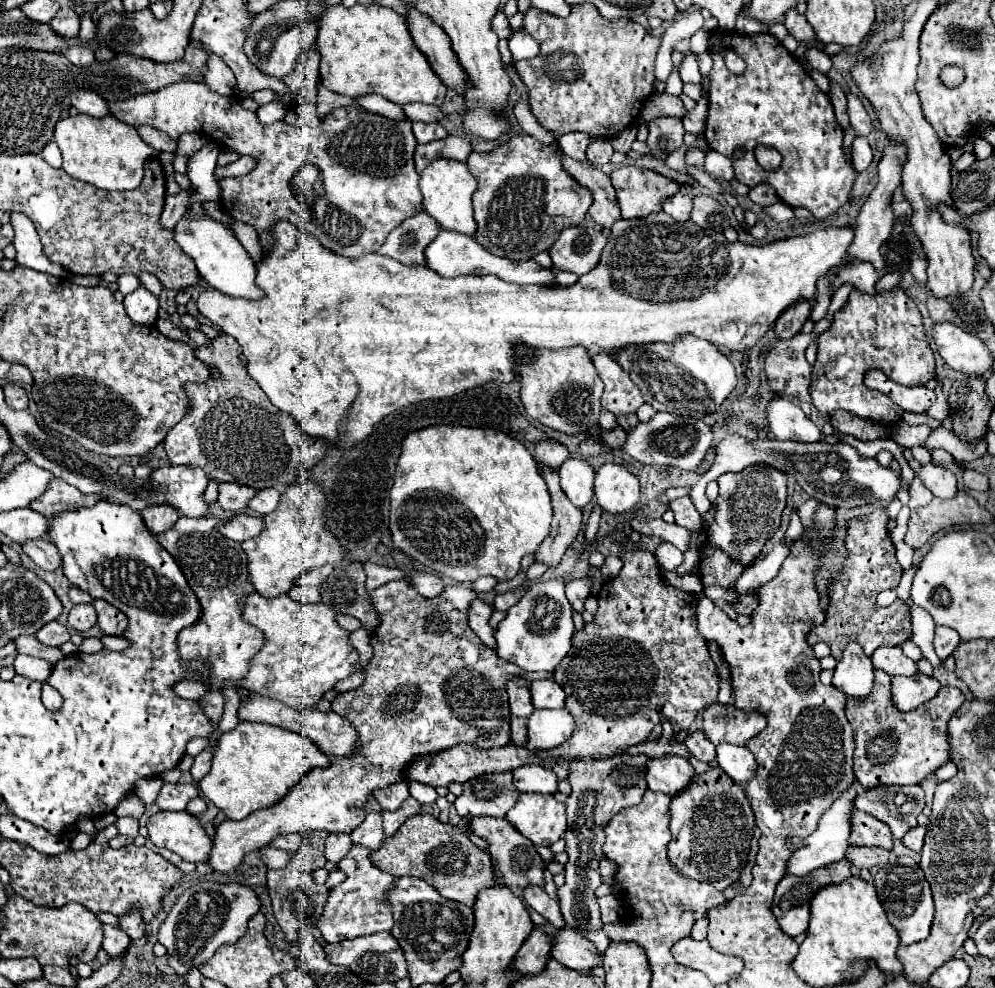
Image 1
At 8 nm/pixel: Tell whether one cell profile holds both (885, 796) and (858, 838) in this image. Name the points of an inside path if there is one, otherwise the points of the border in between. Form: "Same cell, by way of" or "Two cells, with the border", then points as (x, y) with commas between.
Two cells, with the border (856, 809), (875, 816), (881, 822), (885, 822), (891, 828), (894, 839)

